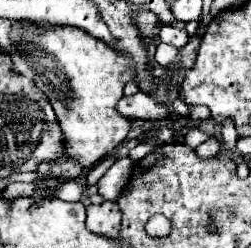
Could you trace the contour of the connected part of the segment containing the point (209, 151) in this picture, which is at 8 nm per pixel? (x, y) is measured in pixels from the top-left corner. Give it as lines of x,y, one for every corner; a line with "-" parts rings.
211,137
211,139
207,139
203,145
199,145
195,151
197,151
197,155
201,155
203,159
209,159
217,155
219,149
221,149
219,141
217,141
215,137

